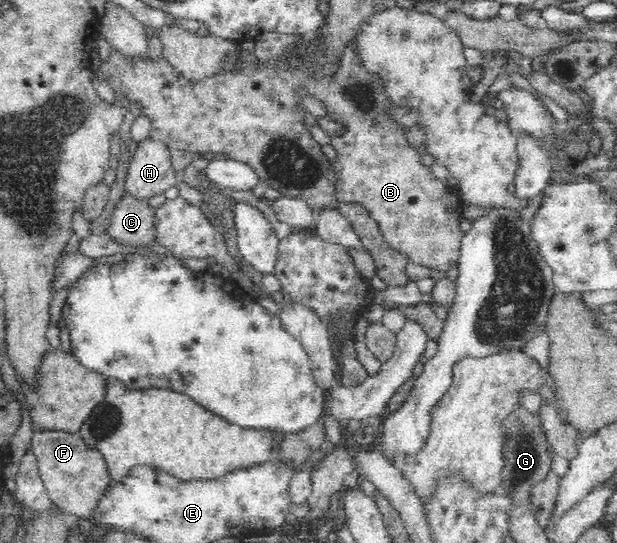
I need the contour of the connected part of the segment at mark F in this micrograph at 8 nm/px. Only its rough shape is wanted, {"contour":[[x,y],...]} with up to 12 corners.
{"contour":[[32,434],[53,505],[89,522],[112,481],[102,452],[78,434]]}

